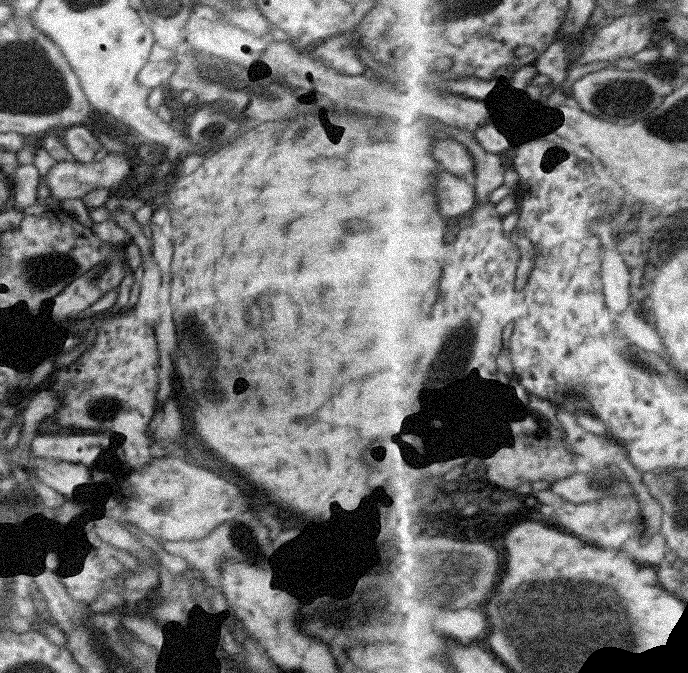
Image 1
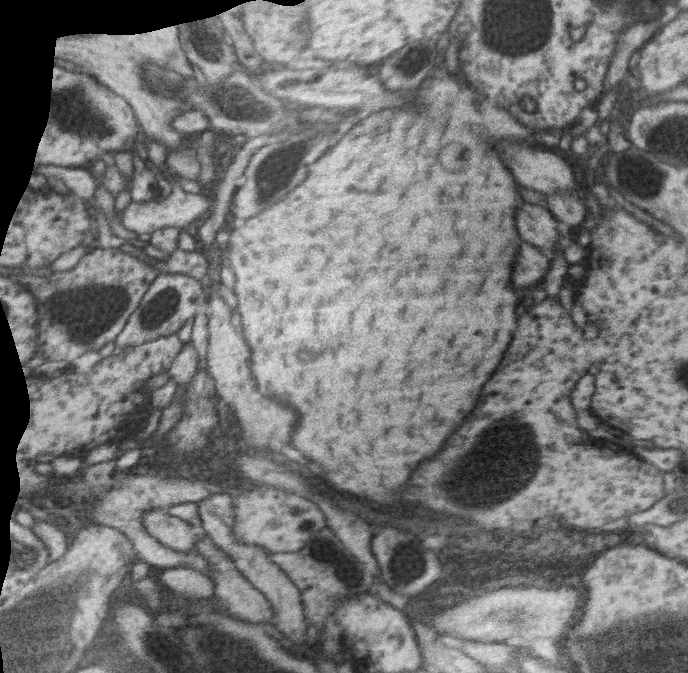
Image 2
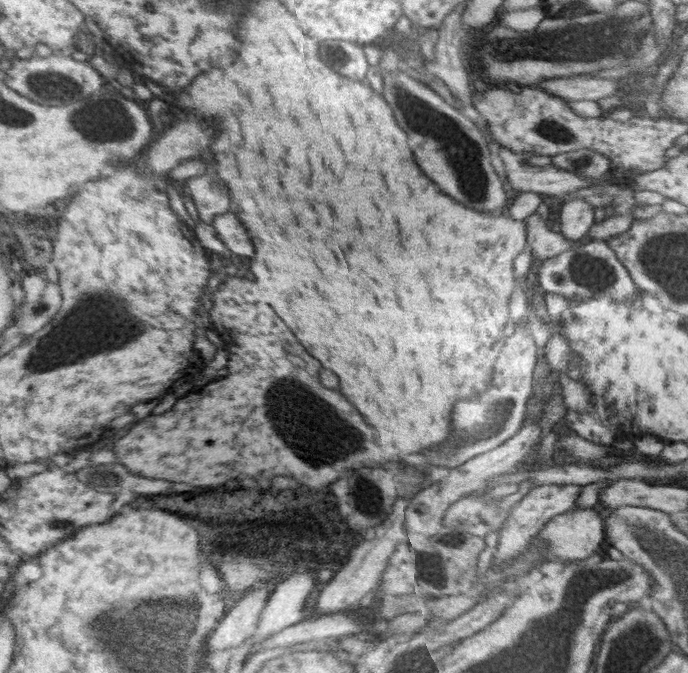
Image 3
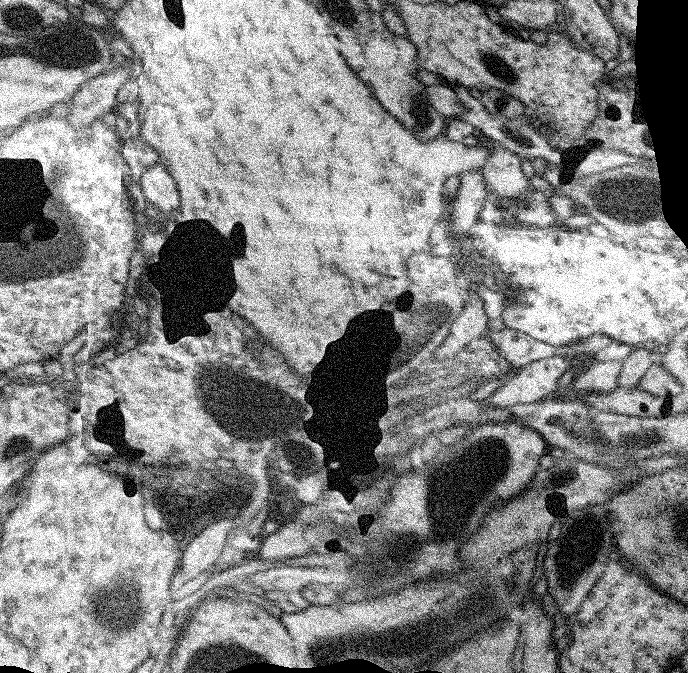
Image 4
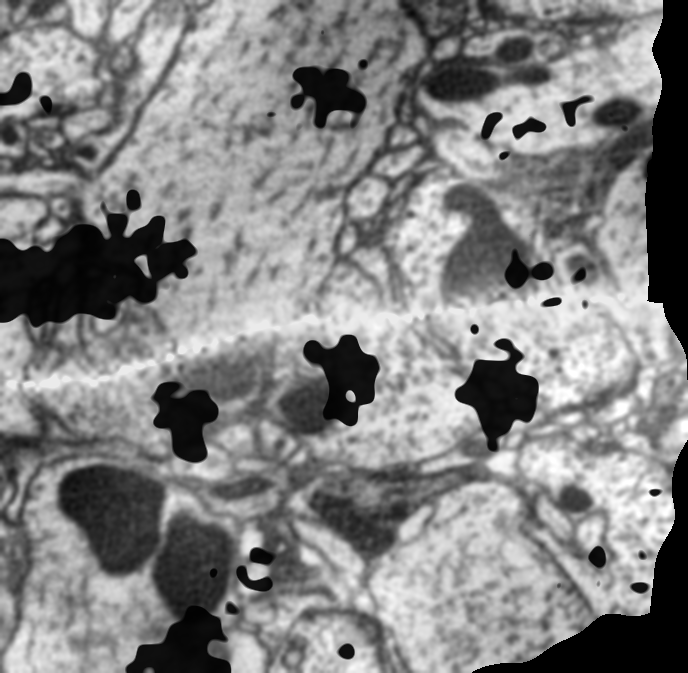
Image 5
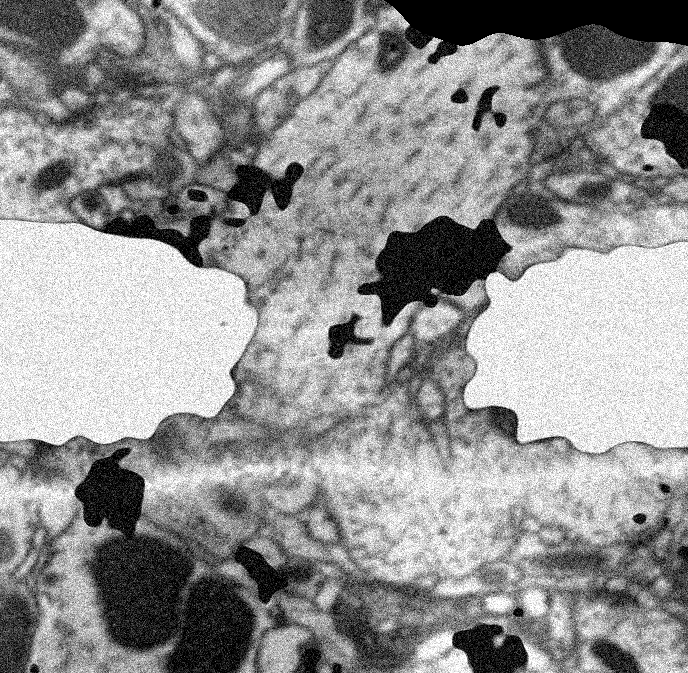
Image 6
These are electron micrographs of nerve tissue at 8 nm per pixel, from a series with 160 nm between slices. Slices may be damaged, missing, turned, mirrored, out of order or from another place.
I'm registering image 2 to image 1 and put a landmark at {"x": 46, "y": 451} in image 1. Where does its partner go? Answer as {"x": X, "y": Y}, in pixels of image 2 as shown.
{"x": 125, "y": 491}

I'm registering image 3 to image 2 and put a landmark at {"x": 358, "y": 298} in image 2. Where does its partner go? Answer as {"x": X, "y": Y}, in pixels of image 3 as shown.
{"x": 397, "y": 309}

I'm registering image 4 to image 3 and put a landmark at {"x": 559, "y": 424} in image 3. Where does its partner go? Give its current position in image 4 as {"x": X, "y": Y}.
{"x": 501, "y": 324}

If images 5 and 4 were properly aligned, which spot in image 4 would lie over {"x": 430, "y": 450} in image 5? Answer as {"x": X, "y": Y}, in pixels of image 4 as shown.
{"x": 137, "y": 442}

